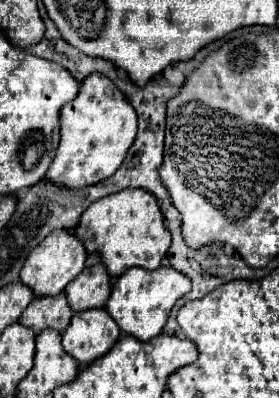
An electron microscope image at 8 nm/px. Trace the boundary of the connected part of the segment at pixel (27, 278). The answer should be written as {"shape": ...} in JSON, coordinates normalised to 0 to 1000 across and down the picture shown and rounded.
{"shape":[[[204,578],[183,583],[90,653],[75,673],[75,709],[111,719],[133,744],[197,744],[305,673],[312,623],[290,598],[269,593],[269,578]]]}

